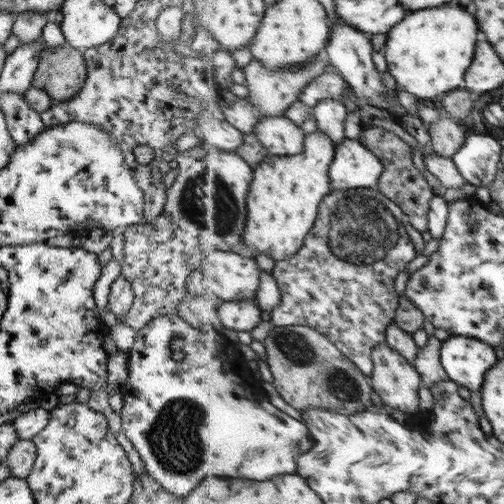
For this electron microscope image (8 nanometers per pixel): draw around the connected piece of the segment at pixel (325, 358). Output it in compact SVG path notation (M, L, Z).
M275 325L265 347L269 368L275 378L274 385L284 400L301 413L320 406L354 416L374 406L372 378L317 328Z

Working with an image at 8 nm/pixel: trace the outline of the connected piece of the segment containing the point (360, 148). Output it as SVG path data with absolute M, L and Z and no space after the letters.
M346 139L337 146L331 178L334 189L378 188L385 164L360 139Z

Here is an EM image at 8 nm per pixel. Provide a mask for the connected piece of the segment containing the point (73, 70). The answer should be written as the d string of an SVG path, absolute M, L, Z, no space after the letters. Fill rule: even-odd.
M65 43L60 47L45 48L33 76L36 88L45 90L54 102L64 102L71 99L87 80L87 65L81 50Z

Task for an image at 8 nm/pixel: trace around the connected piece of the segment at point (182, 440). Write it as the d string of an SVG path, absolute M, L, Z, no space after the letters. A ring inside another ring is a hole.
M175 312L170 315L154 317L144 328L139 328L136 331L136 342L126 352L128 355L128 374L125 382L119 389L124 399L124 407L120 413L122 431L123 435L134 445L136 452L139 452L141 461L145 466L145 472L150 473L150 476L153 476L169 493L182 498L186 497L190 490L194 490L196 484L202 478L208 478L208 476L214 476L214 478L216 476L232 476L232 478L250 478L250 480L272 480L278 474L296 474L298 472L298 462L296 462L298 454L311 451L315 445L311 430L308 430L308 426L304 422L292 418L290 414L284 414L278 408L275 408L276 414L272 414L272 412L268 412L262 406L260 396L264 396L264 402L268 401L268 394L264 387L262 387L263 381L252 376L245 355L239 350L238 343L231 334L222 330L216 336L211 331L204 336L204 332L198 330L197 316L192 315L186 322L184 322L184 317L185 312L182 314Z

